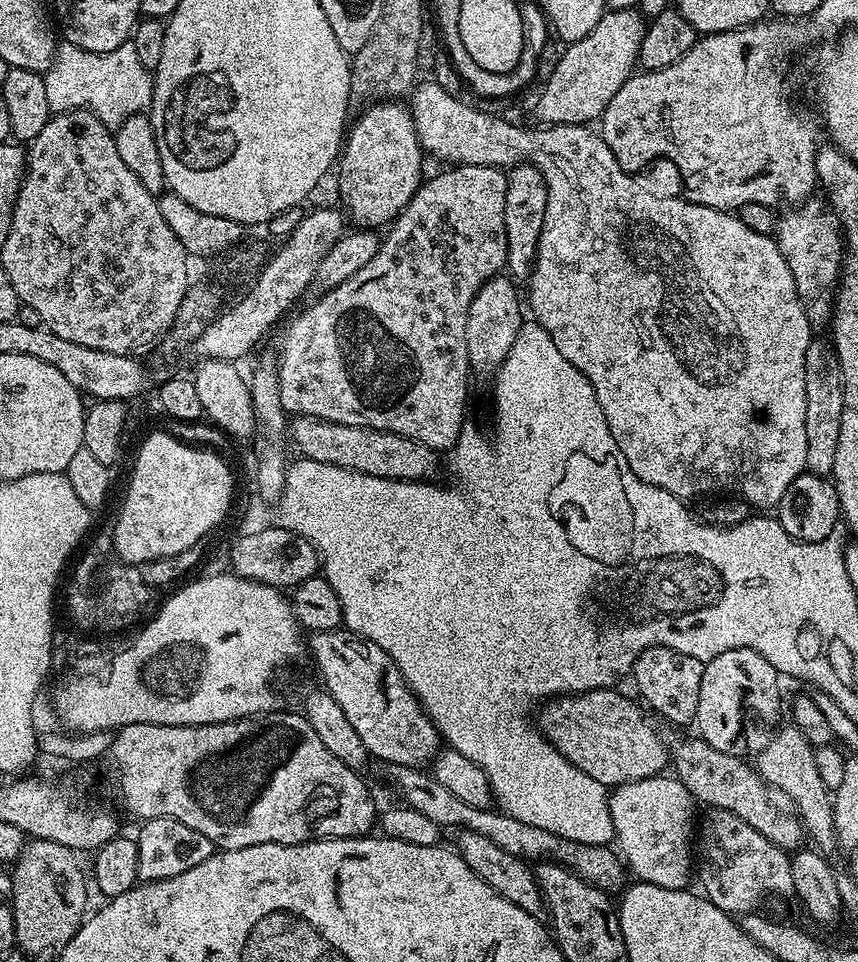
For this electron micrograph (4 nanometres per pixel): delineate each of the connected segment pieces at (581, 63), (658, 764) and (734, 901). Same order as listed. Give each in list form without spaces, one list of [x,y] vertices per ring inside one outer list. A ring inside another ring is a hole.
[[[636,8],[608,10],[604,17],[586,34],[586,38],[573,40],[565,47],[554,74],[543,81],[544,89],[536,100],[536,116],[541,125],[583,124],[591,125],[603,116],[610,98],[637,71],[640,47],[646,20]]]
[[[615,687],[595,688],[589,692],[557,696],[549,699],[539,709],[539,712],[541,711],[540,720],[538,712],[540,732],[546,740],[551,742],[554,750],[558,750],[558,754],[562,754],[562,758],[566,758],[566,762],[578,766],[578,770],[582,770],[582,774],[590,774],[590,778],[594,778],[594,782],[603,784],[608,790],[616,789],[620,784],[659,776],[667,769],[664,767],[667,764],[669,767],[670,764],[670,748],[664,745],[659,730],[652,725],[653,717],[635,699],[632,701],[630,697],[623,696],[622,693],[616,691]]]
[[[708,808],[705,811],[704,821],[698,824],[698,839],[694,844],[694,868],[700,874],[700,884],[703,895],[714,906],[729,914],[743,914],[757,911],[767,896],[784,896],[792,892],[792,879],[790,878],[790,856],[785,849],[770,842],[754,826],[742,822],[738,814],[721,808]]]

